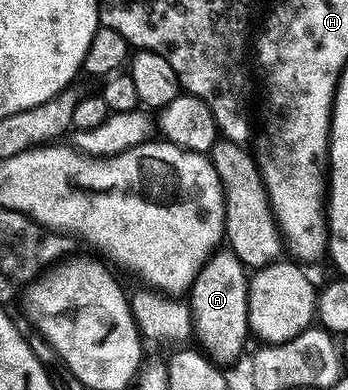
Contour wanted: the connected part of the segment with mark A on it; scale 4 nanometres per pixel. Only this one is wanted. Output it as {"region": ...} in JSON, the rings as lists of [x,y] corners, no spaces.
{"region":[[[229,249],[216,250],[197,273],[189,288],[193,331],[203,342],[202,348],[219,365],[231,363],[243,351],[243,342],[249,336],[247,326],[247,288],[249,271]]]}

